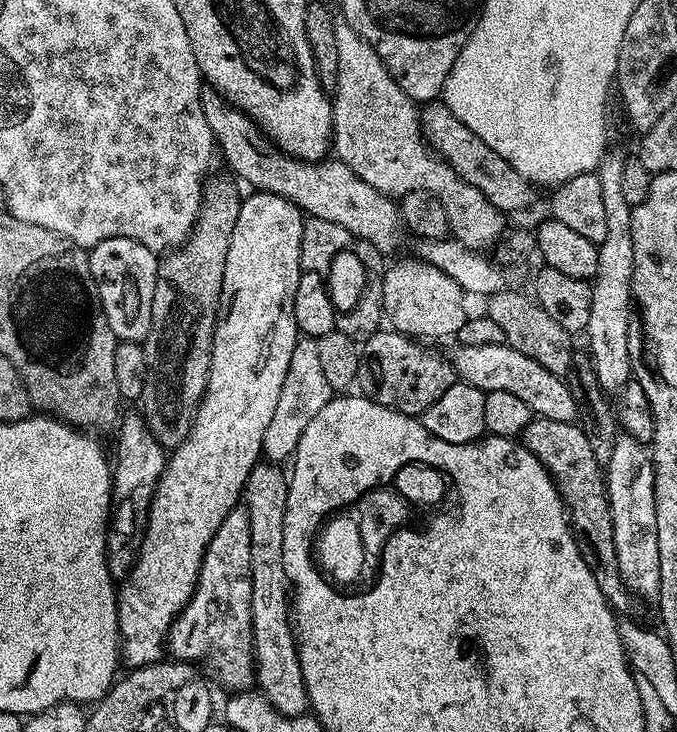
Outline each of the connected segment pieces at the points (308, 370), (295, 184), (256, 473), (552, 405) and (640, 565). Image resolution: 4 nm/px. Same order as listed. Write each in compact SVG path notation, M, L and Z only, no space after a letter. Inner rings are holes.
M297 339L294 354L290 354L290 366L286 370L286 382L282 382L282 394L278 394L278 406L274 406L274 415L270 426L266 426L263 455L272 462L284 462L295 453L302 438L302 430L314 422L314 414L326 406L334 393L330 382L326 382L326 373L322 370L322 361L318 358L318 346L315 339Z
M215 90L200 93L200 105L206 114L206 122L212 131L215 147L224 155L229 166L237 172L241 181L253 184L253 189L273 192L295 204L301 213L308 216L326 218L346 226L356 240L368 240L378 251L388 254L396 244L396 227L402 221L393 197L374 190L348 164L338 158L325 158L319 162L300 160L280 151L260 130L260 125L252 117L241 112Z
M258 462L248 475L242 493L250 522L250 610L252 652L256 655L255 683L263 699L286 716L299 716L309 707L308 691L302 678L300 649L290 619L290 585L284 565L284 519L288 501L285 469L272 462Z
M456 344L450 352L452 368L455 369L457 377L463 383L474 386L483 392L494 390L507 390L510 394L518 394L526 406L537 417L546 420L557 420L558 422L572 422L577 419L576 400L578 396L571 388L564 385L561 377L550 374L546 366L538 366L534 358L526 358L518 350L514 350L509 344L495 344L494 346L466 346Z
M620 434L614 442L614 454L606 467L606 491L612 511L614 546L618 554L620 576L641 601L655 601L660 594L660 579L654 470L649 449L633 436Z

